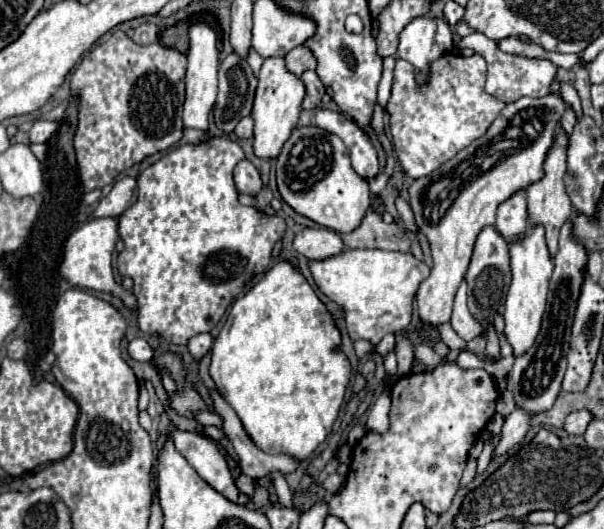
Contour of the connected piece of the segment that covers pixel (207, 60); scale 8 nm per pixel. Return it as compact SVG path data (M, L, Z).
M190 23L188 27L190 33L190 49L188 49L188 67L186 67L186 103L184 103L184 127L194 127L208 131L208 115L214 107L216 93L218 93L218 63L220 63L220 53L216 47L216 31L208 23Z

